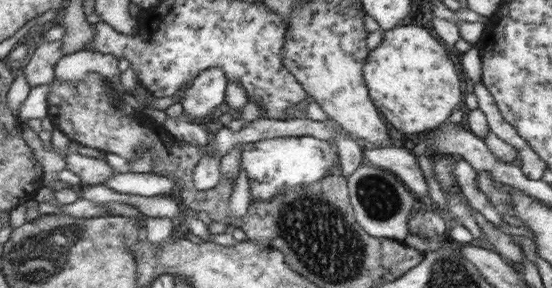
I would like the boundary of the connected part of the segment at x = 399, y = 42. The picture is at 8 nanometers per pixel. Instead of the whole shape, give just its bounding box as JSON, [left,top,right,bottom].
[366,25,462,136]

